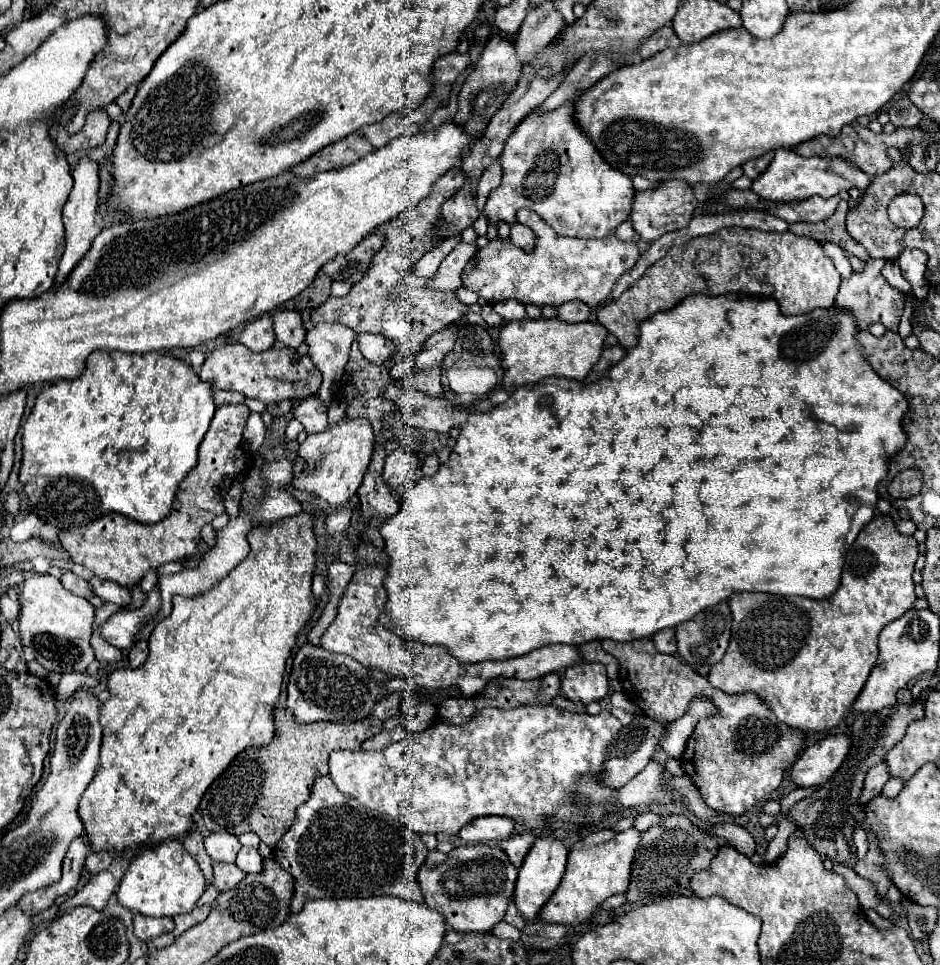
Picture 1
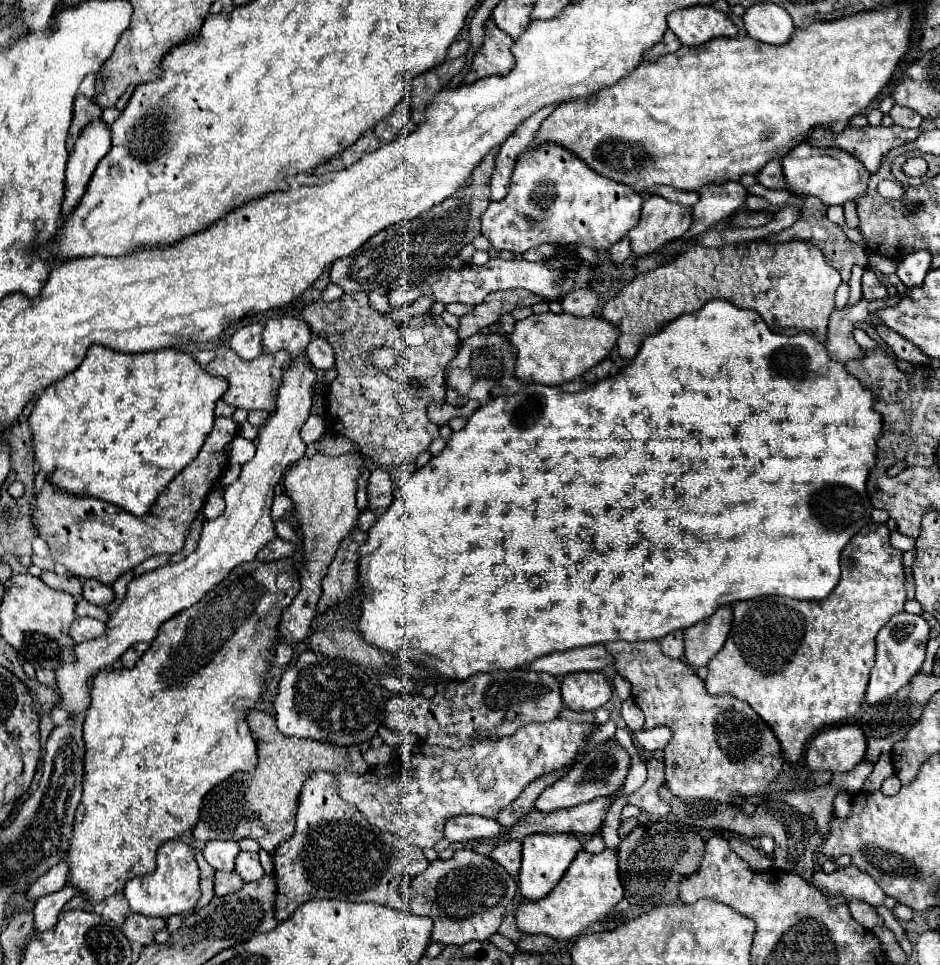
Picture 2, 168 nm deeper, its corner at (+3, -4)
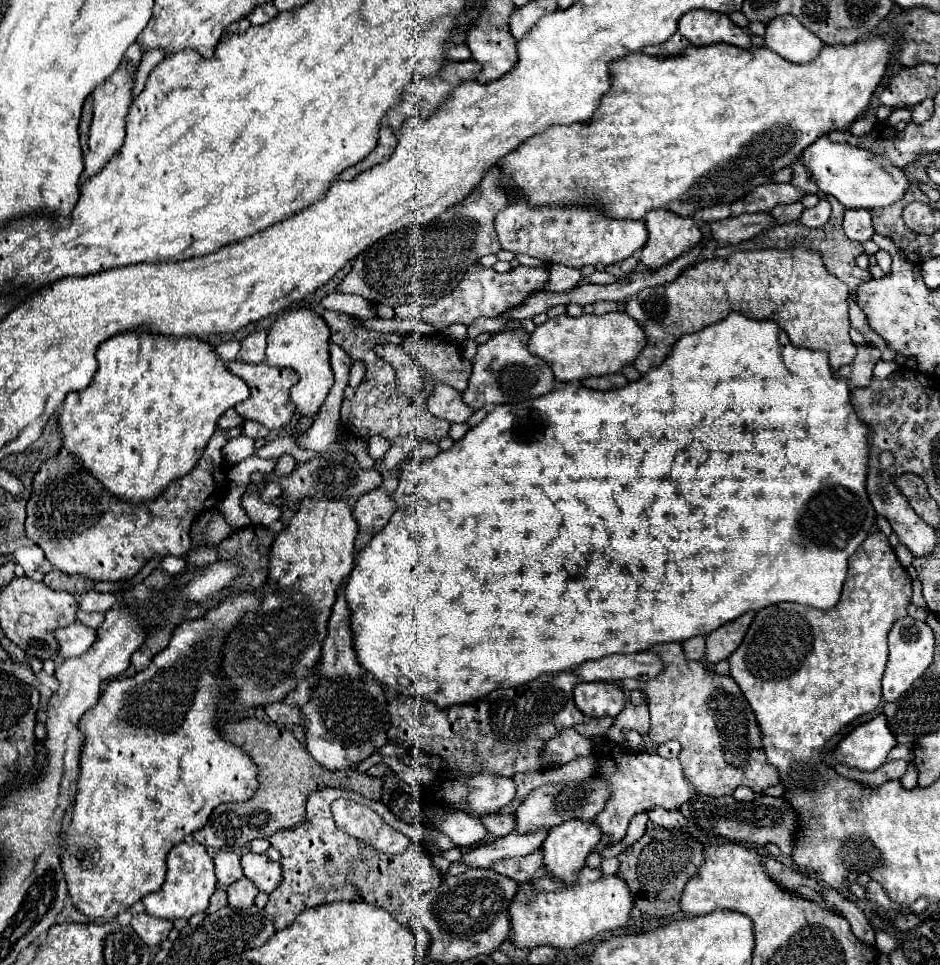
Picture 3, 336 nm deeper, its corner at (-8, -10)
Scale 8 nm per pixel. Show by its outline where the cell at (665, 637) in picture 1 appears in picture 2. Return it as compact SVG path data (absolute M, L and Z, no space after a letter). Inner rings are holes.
M675 630L671 634L667 634L665 638L659 640L661 644L661 652L669 658L681 658L683 656L683 632Z

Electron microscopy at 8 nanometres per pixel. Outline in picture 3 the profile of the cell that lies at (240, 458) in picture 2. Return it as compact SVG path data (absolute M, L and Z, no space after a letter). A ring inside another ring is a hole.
M246 436L230 438L228 444L224 444L222 452L224 452L226 462L238 464L238 462L242 462L244 458L248 458L248 456L254 454L254 440L248 440Z

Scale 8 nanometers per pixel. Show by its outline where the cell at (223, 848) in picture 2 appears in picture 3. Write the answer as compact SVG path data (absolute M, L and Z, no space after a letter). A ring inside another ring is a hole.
M218 852L214 858L214 874L220 886L228 888L232 882L240 880L242 874L242 866L240 866L240 854L234 852Z

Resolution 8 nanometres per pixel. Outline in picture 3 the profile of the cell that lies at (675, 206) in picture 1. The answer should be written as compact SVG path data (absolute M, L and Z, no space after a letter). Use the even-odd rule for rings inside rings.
M664 208L648 212L644 224L648 242L640 250L640 262L650 270L670 264L678 256L696 248L702 240L702 232L692 218L676 216Z

